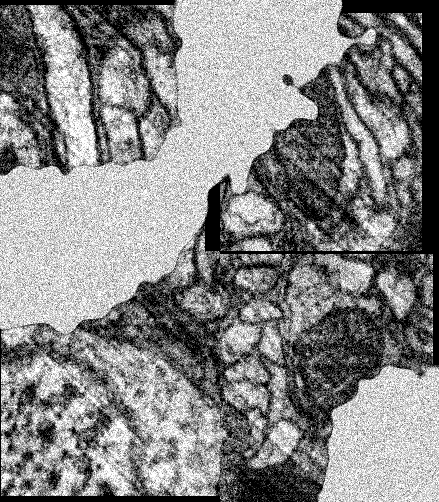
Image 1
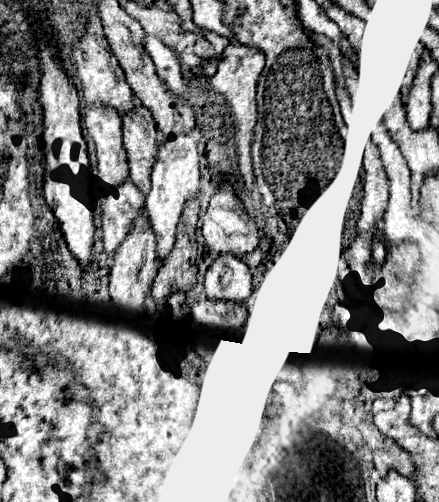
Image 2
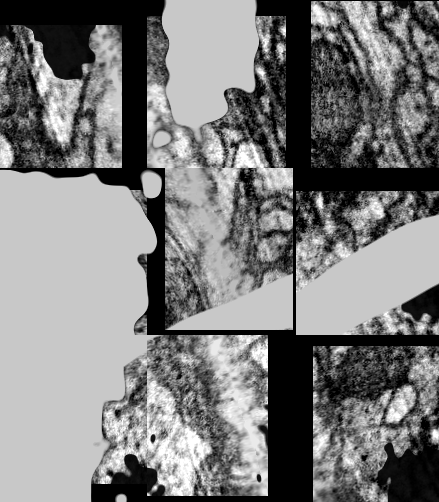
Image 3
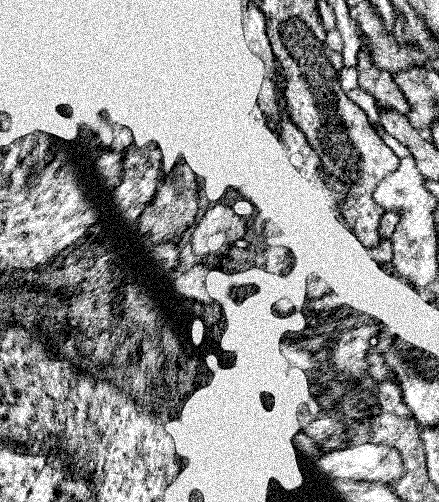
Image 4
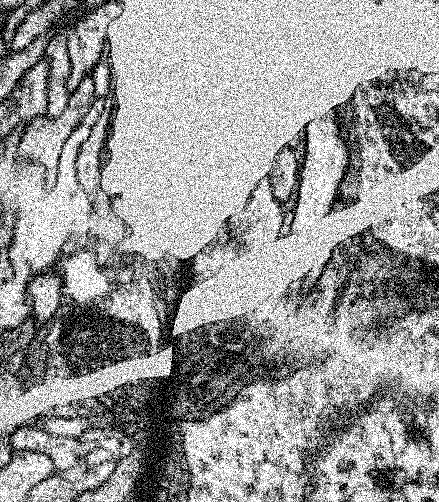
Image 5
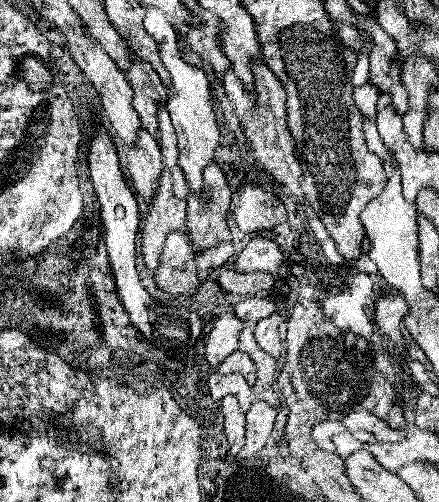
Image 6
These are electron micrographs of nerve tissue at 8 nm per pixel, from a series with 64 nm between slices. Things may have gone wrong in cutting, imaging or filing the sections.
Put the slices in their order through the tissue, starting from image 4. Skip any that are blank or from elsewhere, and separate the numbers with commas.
4, 6, 5, 2, 1, 3

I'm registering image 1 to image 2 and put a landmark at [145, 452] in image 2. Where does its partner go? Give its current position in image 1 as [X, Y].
[172, 468]

